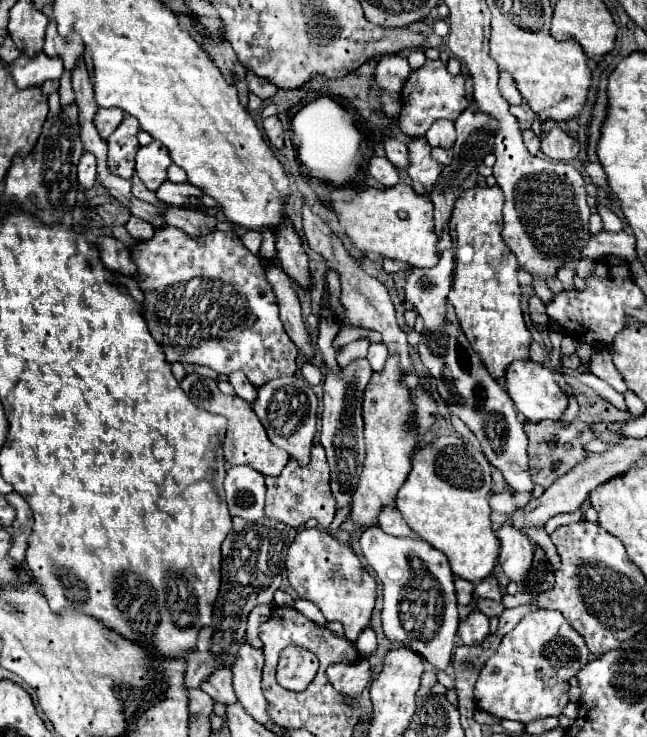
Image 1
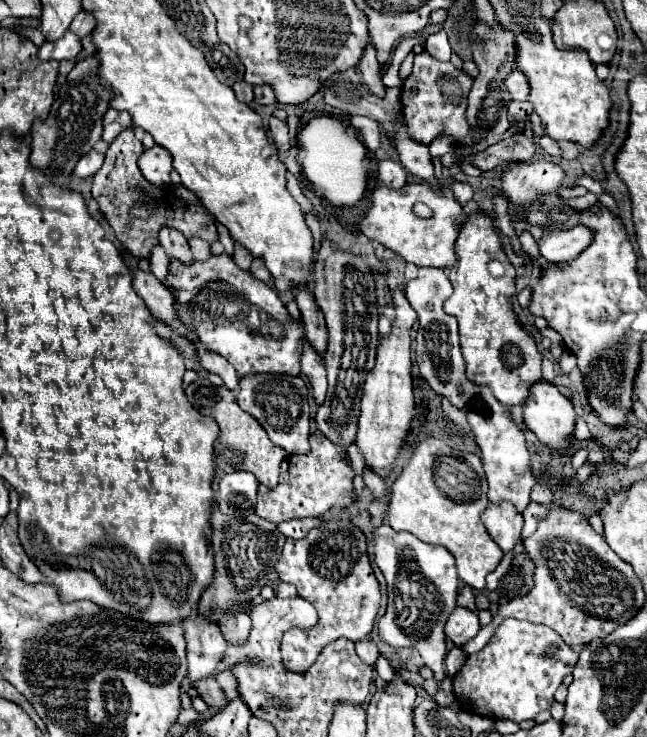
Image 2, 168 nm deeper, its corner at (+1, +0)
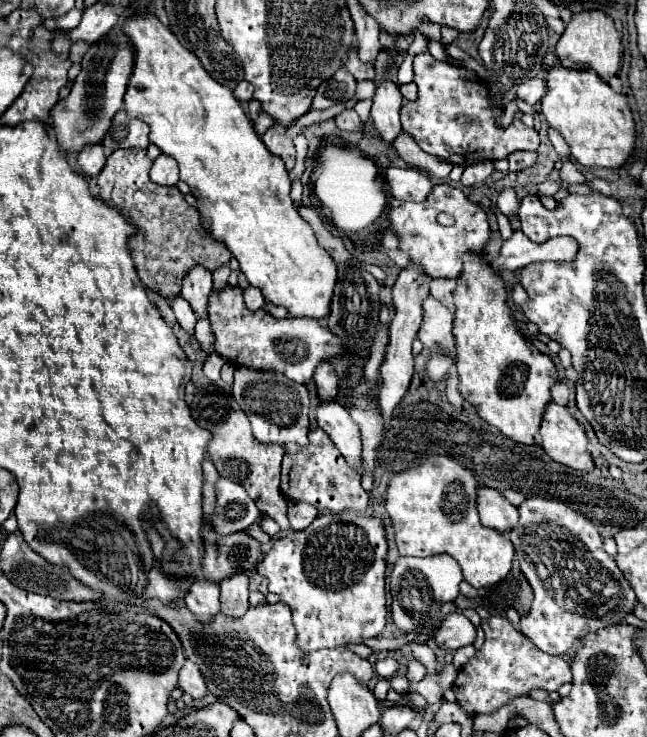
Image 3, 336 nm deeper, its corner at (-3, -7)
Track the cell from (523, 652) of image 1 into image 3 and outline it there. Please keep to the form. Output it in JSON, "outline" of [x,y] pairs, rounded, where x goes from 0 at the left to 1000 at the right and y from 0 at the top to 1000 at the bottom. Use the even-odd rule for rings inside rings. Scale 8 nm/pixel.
{"outline":[[[756,837],[743,843],[750,856],[750,872],[709,910],[700,938],[706,954],[725,967],[762,967],[784,951],[815,943],[821,935],[836,932],[845,938],[861,938],[870,927],[883,924],[879,900],[861,889],[845,889],[833,883],[799,851],[793,851],[781,837]]]}

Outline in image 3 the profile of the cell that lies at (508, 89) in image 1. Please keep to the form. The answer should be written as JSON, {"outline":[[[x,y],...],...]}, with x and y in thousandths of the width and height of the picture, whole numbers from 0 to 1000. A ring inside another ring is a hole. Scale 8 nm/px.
{"outline":[[[824,104],[811,115],[802,115],[799,132],[808,134],[811,140],[818,140],[818,142],[830,142],[839,134],[842,123],[845,123],[845,113],[833,104]]]}

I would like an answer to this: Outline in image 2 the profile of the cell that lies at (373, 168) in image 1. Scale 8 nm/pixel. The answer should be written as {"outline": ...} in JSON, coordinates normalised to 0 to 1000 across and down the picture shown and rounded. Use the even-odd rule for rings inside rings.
{"outline":[[[592,217],[592,220],[586,220],[586,236],[583,236],[583,242],[595,252],[617,258],[629,247],[629,233],[620,228],[620,223],[614,223],[607,217]]]}

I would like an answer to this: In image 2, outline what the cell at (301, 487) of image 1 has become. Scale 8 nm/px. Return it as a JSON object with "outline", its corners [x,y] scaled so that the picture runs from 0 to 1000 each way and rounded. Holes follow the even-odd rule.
{"outline":[[[487,586],[481,592],[478,616],[444,619],[444,624],[434,628],[428,662],[400,662],[394,697],[425,711],[453,703],[465,706],[499,700],[515,687],[536,689],[552,678],[543,654],[546,638],[539,627],[527,619],[527,611],[515,608],[515,602],[496,586]]]}

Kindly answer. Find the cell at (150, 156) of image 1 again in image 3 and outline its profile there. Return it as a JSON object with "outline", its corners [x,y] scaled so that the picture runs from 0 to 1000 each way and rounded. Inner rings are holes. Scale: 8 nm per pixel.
{"outline":[[[246,210],[240,218],[236,218],[236,227],[230,232],[230,243],[243,251],[274,251],[277,246],[277,224],[267,213],[261,210]]]}

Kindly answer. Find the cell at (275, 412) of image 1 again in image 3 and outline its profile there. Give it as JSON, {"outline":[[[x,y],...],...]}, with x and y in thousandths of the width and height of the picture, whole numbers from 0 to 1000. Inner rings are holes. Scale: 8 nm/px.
{"outline":[[[385,498],[363,501],[360,539],[382,563],[391,590],[403,601],[459,601],[471,604],[478,588],[478,533],[471,522],[453,520],[425,503],[400,503]]]}

